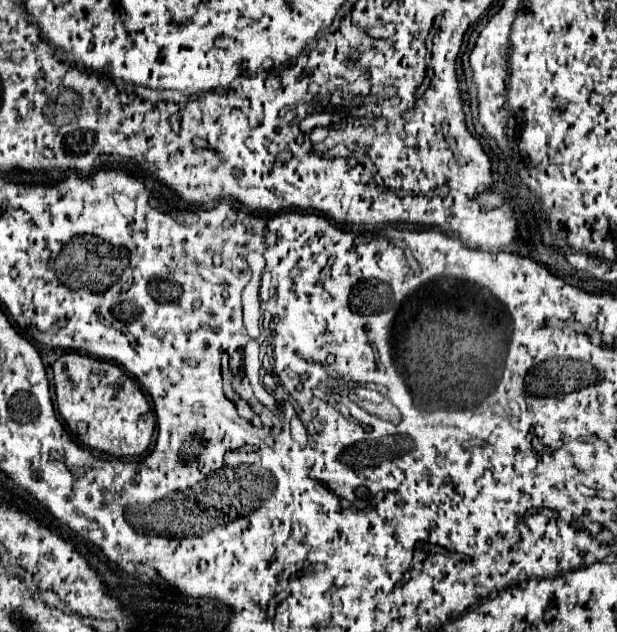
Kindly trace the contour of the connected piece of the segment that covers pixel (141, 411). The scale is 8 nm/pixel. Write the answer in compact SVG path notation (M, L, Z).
M76 351L64 353L52 369L58 413L86 447L118 459L138 457L148 449L154 433L154 413L144 393L126 371L110 361Z

